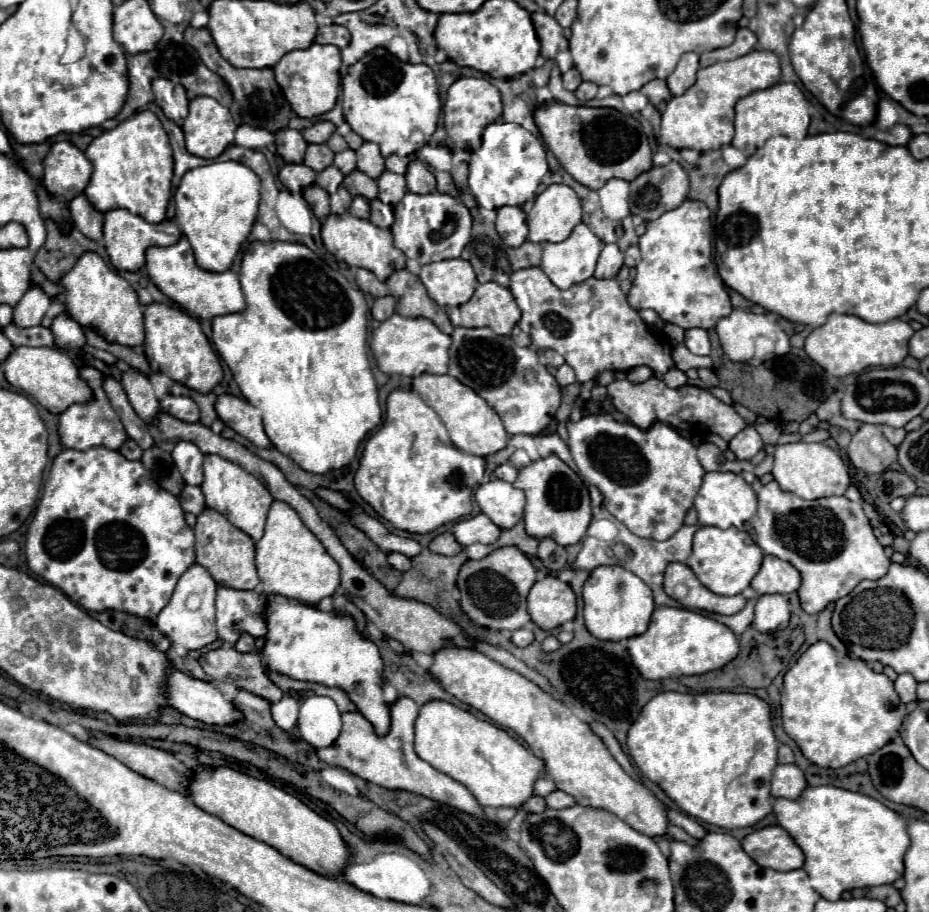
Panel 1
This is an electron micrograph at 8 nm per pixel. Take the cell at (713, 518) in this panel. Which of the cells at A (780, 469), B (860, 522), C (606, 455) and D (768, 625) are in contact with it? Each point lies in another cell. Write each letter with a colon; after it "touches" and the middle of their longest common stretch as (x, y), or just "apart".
A: apart
B: touches (756, 508)
C: touches (699, 489)
D: apart

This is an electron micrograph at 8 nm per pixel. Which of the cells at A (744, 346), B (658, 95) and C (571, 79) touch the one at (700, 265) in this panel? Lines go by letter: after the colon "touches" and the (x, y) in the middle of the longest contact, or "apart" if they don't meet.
A: touches (723, 317)
B: apart
C: apart

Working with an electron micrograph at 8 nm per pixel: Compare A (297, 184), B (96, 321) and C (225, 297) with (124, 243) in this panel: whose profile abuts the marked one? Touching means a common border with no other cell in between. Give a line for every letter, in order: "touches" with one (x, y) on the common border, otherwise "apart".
A: apart
B: touches (116, 269)
C: touches (158, 246)

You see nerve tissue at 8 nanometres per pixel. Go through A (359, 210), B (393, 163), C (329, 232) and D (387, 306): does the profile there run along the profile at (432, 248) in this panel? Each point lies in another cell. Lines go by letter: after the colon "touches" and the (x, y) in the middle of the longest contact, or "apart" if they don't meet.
A: apart
B: apart
C: touches (396, 246)
D: apart

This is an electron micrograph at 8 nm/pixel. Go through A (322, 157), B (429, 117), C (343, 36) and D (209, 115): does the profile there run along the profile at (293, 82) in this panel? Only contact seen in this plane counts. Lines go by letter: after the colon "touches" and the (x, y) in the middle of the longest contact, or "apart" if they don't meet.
A: apart
B: touches (340, 87)
C: touches (328, 43)
D: apart

